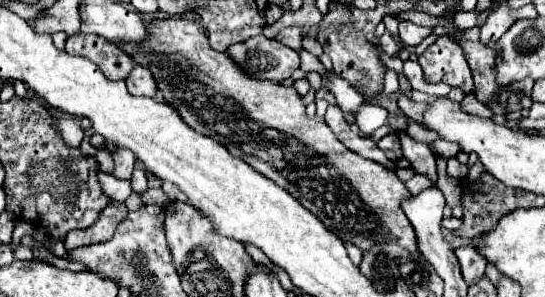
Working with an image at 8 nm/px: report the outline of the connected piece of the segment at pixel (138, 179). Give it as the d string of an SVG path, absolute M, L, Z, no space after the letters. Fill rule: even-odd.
M138 166L138 168L134 170L134 174L132 174L132 190L134 190L134 192L138 192L138 194L142 194L142 192L146 192L146 188L148 188L146 172Z

